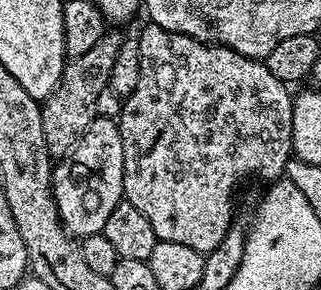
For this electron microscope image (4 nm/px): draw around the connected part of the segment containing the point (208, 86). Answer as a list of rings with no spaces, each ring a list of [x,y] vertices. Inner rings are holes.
[[[146,23],[146,28],[139,35],[139,47],[141,49],[141,73],[139,74],[139,86],[131,95],[124,97],[119,123],[121,126],[121,137],[123,138],[123,182],[125,183],[124,199],[147,222],[151,222],[151,230],[155,230],[158,240],[167,242],[179,242],[179,246],[191,246],[191,250],[199,250],[203,254],[212,254],[217,249],[219,242],[231,230],[229,224],[233,220],[233,191],[237,188],[240,180],[245,180],[248,176],[258,176],[264,182],[280,180],[286,175],[286,168],[293,156],[293,101],[290,89],[260,59],[250,58],[237,52],[235,49],[196,40],[190,36],[184,36],[178,32],[168,32],[157,24]]]

